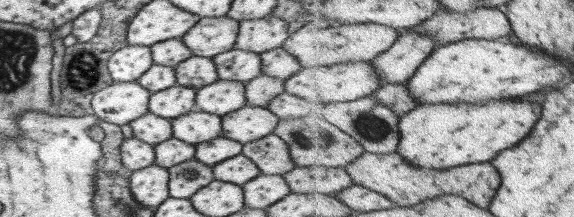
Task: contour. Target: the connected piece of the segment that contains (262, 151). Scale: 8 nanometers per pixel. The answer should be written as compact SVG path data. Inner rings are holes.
M272 133L243 144L240 153L249 158L261 174L282 176L295 166L287 152L287 144Z

